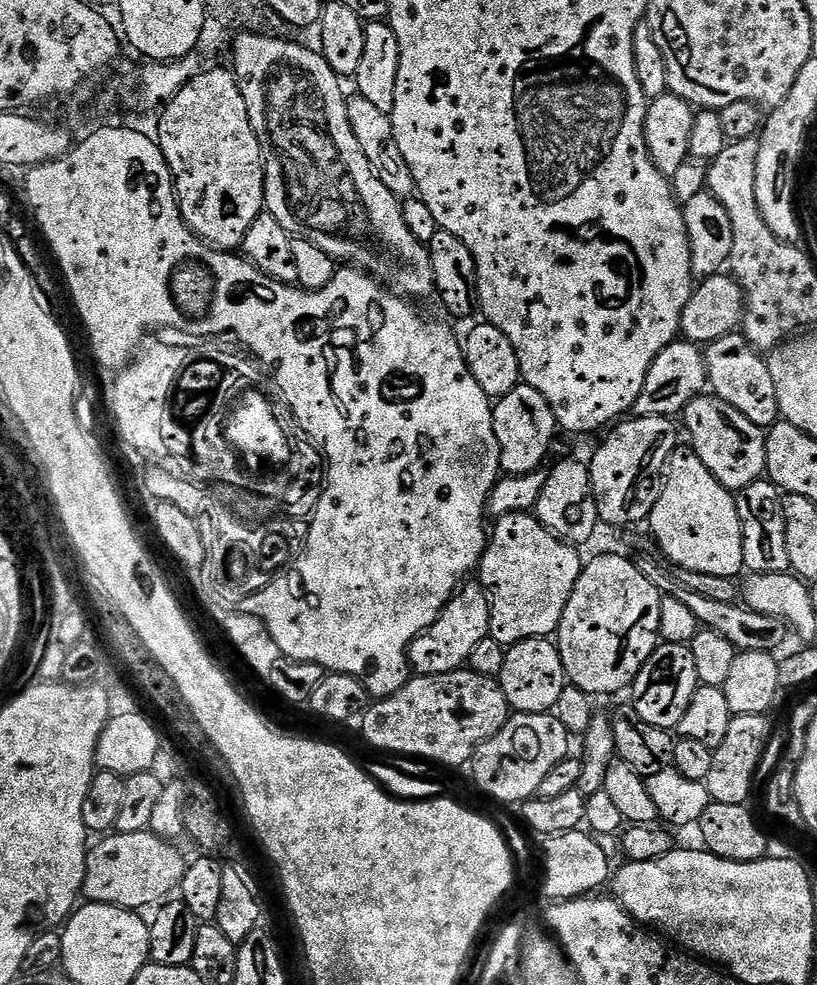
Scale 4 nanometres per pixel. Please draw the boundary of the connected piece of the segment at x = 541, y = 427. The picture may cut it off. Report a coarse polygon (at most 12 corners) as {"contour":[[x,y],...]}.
{"contour":[[521,382],[495,401],[504,476],[541,471],[554,410]]}

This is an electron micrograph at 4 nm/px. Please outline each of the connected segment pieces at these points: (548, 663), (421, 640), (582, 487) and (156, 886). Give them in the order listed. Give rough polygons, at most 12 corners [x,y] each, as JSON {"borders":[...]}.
{"borders":[[[551,639],[507,649],[498,683],[513,713],[551,713],[568,675]],[[468,582],[408,647],[411,671],[461,671],[490,634],[490,596]],[[562,460],[544,478],[536,519],[581,546],[601,525],[592,469]],[[147,830],[91,845],[85,901],[145,910],[186,859]]]}

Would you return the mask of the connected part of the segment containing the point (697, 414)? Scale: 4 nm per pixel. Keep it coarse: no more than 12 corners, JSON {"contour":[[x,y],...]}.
{"contour":[[711,394],[682,421],[733,494],[765,475],[765,429]]}

